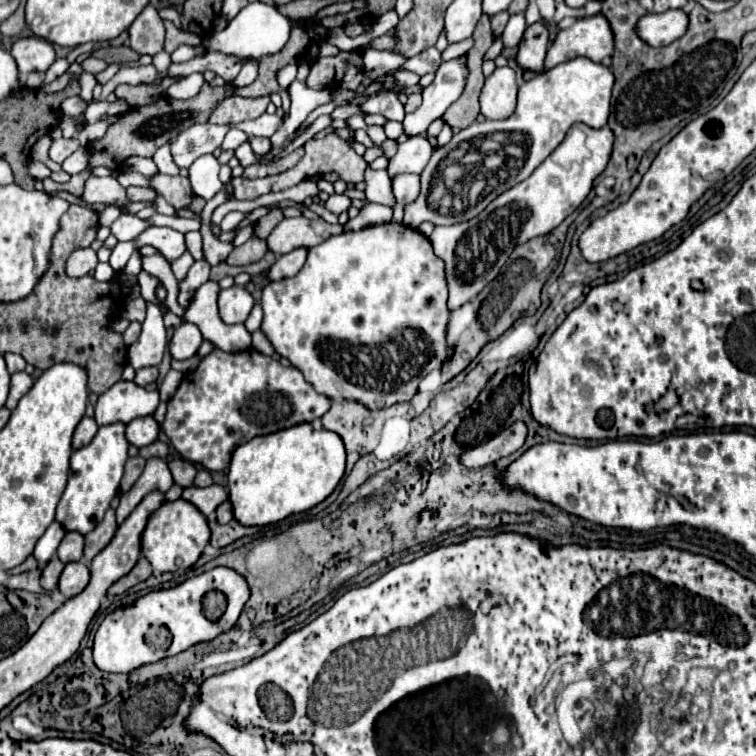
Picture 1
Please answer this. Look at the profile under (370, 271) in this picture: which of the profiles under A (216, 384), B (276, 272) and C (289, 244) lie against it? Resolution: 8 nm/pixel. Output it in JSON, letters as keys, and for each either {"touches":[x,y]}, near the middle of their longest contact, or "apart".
{"A":{"touches":[311,384]},"B":{"touches":[296,273]},"C":{"touches":[326,239]}}

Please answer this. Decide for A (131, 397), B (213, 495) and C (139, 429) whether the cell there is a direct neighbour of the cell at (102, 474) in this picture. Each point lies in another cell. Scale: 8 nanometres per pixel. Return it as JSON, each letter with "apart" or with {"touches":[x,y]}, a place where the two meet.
{"A":{"touches":[113,423]},"B":"apart","C":{"touches":[125,436]}}

